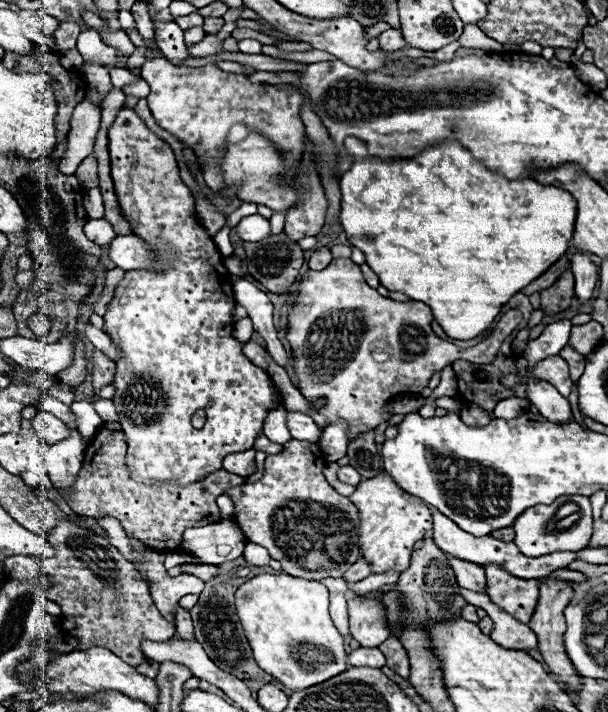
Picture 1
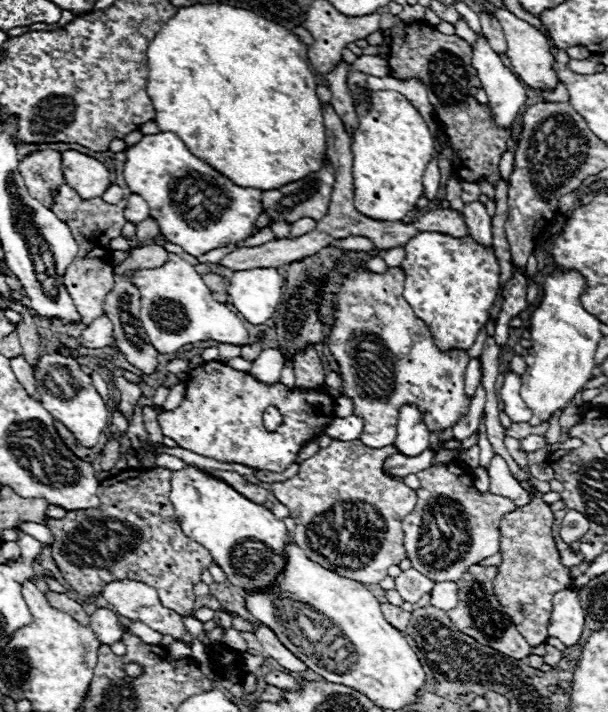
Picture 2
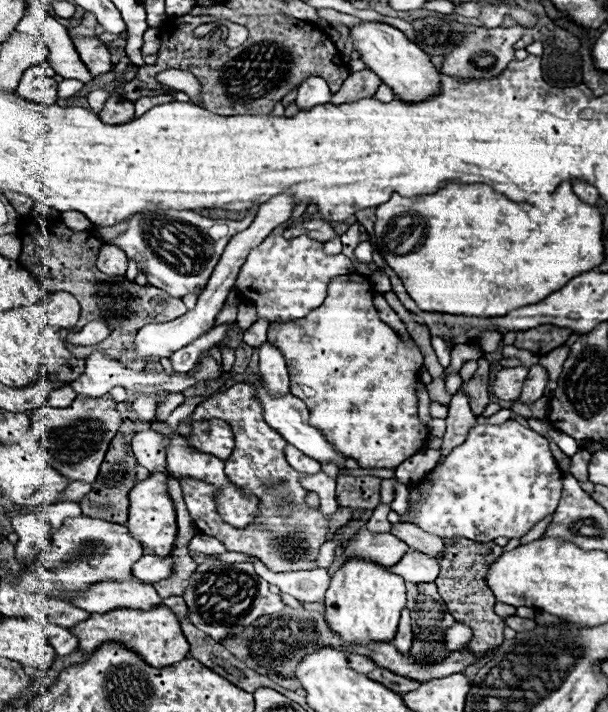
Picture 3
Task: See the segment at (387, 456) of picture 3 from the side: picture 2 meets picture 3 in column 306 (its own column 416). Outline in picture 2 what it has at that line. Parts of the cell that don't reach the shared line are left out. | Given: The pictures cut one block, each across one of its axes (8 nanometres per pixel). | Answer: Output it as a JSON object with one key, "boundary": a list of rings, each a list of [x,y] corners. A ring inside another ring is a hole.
{"boundary":[[[388,268],[382,274],[376,272],[350,272],[342,278],[342,284],[334,296],[334,324],[328,334],[328,348],[338,362],[340,378],[344,384],[342,394],[354,402],[354,414],[364,420],[364,436],[360,440],[370,448],[384,448],[396,440],[398,408],[404,404],[416,404],[424,416],[424,424],[430,432],[442,432],[460,422],[468,412],[470,398],[464,392],[464,372],[468,366],[468,352],[440,350],[434,344],[430,328],[416,316],[412,306],[404,300],[404,270]]]}

